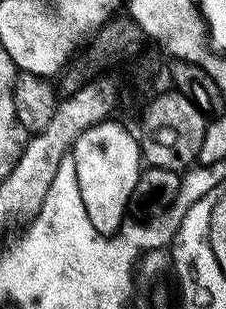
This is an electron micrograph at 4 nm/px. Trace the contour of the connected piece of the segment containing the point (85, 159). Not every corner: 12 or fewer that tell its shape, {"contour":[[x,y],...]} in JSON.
{"contour":[[117,121],[72,146],[90,225],[126,222],[142,170],[141,140]]}

